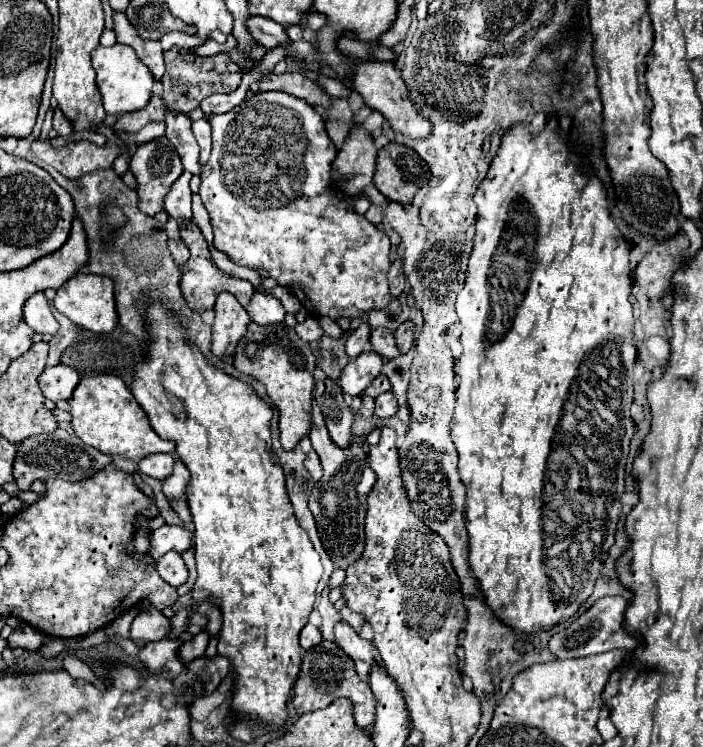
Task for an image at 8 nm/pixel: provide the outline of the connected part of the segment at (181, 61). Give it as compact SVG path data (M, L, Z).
M171 48L165 52L165 76L161 80L163 84L163 104L167 108L175 108L179 112L191 112L195 110L201 100L214 93L231 93L235 91L243 73L239 66L227 56L227 52L219 52L217 56L203 58L193 52L181 50L181 48Z

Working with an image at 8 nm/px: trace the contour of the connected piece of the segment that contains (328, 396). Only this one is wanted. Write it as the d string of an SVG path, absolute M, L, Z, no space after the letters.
M323 378L315 384L315 400L319 400L325 426L329 430L331 440L339 448L347 448L351 444L351 426L353 426L353 412L345 404L343 392L337 382Z

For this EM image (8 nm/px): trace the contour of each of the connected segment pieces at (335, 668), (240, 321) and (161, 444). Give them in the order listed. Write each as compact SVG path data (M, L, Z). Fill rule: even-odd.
M321 642L303 654L301 672L295 682L293 692L295 692L293 694L295 712L299 716L303 716L307 712L315 712L319 708L327 708L333 700L343 696L343 698L349 698L353 704L353 716L355 716L357 728L365 730L375 720L373 718L375 716L375 698L373 698L369 684L359 680L359 676L355 676L355 666L351 664L351 658L335 642Z
M229 292L217 294L215 300L215 322L213 322L213 354L223 358L225 354L233 356L235 346L243 338L247 324L251 322L245 308Z
M99 374L81 378L81 382L73 392L73 398L69 400L69 406L71 406L71 426L75 434L87 446L97 448L99 452L121 454L125 458L139 462L149 454L175 450L175 444L171 440L163 440L155 434L147 414L135 402L127 384L123 384L123 380L119 380L117 376Z

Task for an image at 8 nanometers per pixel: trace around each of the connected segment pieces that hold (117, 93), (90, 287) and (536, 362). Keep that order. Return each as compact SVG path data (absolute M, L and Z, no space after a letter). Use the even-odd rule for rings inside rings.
M115 44L109 48L99 46L91 58L93 58L93 68L97 72L97 86L103 96L105 112L125 114L125 112L137 112L147 106L153 90L153 80L151 80L151 72L147 72L147 68L139 64L135 50L127 48L125 44Z
M75 274L69 278L59 290L53 300L53 306L67 316L73 324L77 324L83 330L95 332L95 334L107 334L113 332L117 326L117 312L115 312L115 298L113 298L113 282L105 276L95 274Z
M549 120L545 130L537 136L537 138L531 138L529 134L529 126L515 126L511 128L511 132L507 132L507 136L503 138L503 144L485 176L485 180L481 182L479 186L483 198L477 198L475 194L475 204L479 208L479 214L477 214L477 234L475 234L475 246L473 246L473 254L471 254L471 260L469 260L469 268L467 268L467 280L465 280L465 288L459 292L457 296L457 316L461 320L461 344L463 344L463 354L459 358L459 366L455 366L455 374L457 374L457 382L459 382L459 388L457 388L457 404L455 404L455 414L453 414L453 424L451 424L451 440L455 442L455 448L457 448L457 454L459 454L459 464L457 464L457 470L459 470L459 478L461 482L465 484L465 526L467 526L467 532L469 532L469 566L479 582L479 588L483 592L483 598L485 598L485 604L493 610L493 614L497 616L497 620L501 620L501 624L505 624L507 628L511 628L513 632L523 632L523 634L537 634L537 632L543 632L543 630L551 630L553 626L557 624L563 624L567 622L579 608L581 604L591 596L593 592L593 586L595 586L595 580L599 578L599 572L601 572L601 558L603 554L613 546L615 542L615 530L617 530L617 522L619 522L619 516L621 516L621 494L625 492L625 466L627 466L627 456L629 456L629 442L635 434L635 426L633 426L633 420L631 420L631 414L629 414L629 406L633 402L633 364L635 364L635 358L637 358L637 348L633 344L633 324L635 324L635 316L633 316L633 306L631 306L631 280L629 280L629 244L625 242L625 238L621 236L621 232L617 230L615 222L611 220L609 216L609 210L607 210L607 194L605 194L605 188L601 184L601 180L591 172L589 166L585 166L585 158L573 150L569 150L567 146L567 136L563 136L557 120ZM597 486L597 502L593 502L593 494L591 494L591 488Z

